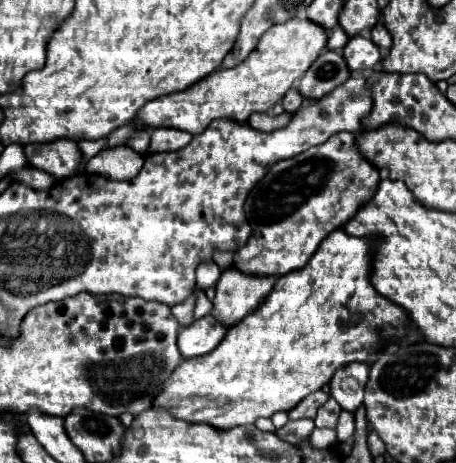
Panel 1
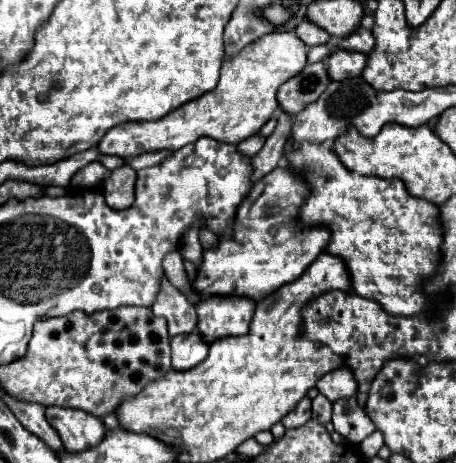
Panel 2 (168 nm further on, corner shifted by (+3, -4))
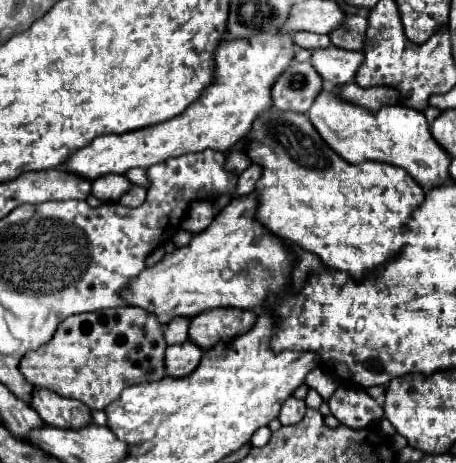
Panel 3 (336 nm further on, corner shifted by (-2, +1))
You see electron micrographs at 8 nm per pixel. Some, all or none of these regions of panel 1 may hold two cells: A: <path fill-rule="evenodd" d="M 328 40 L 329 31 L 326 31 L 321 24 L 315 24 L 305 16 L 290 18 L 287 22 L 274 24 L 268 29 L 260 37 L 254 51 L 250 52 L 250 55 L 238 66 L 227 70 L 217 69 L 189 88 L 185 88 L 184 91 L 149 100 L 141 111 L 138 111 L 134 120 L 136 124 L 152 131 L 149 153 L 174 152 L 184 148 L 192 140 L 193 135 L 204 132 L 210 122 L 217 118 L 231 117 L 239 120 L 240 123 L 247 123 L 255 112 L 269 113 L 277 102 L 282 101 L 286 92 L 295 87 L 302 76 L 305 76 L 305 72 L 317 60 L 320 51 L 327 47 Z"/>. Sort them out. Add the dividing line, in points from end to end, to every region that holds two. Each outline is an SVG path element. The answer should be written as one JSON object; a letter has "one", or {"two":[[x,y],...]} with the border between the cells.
{"A":{"two":[[151,130],[161,126],[175,127],[192,135]]}}

